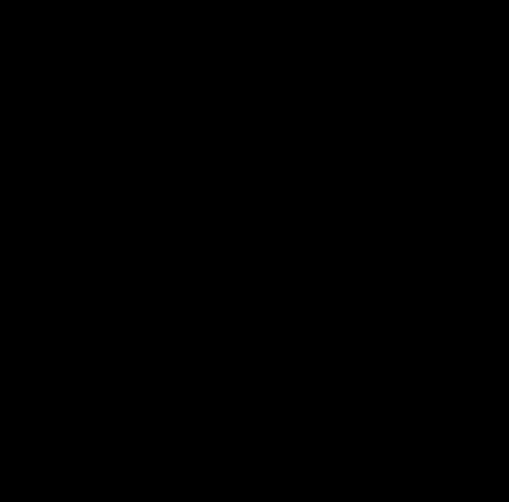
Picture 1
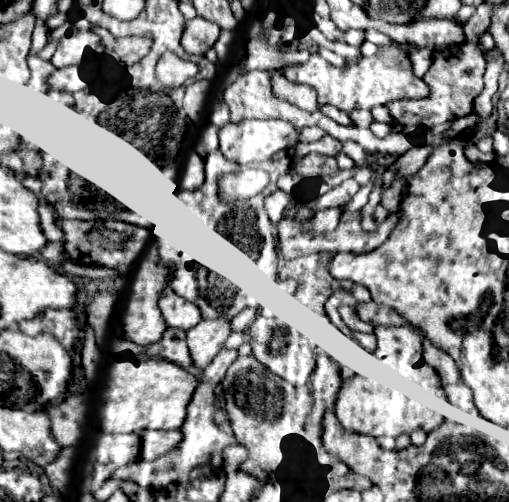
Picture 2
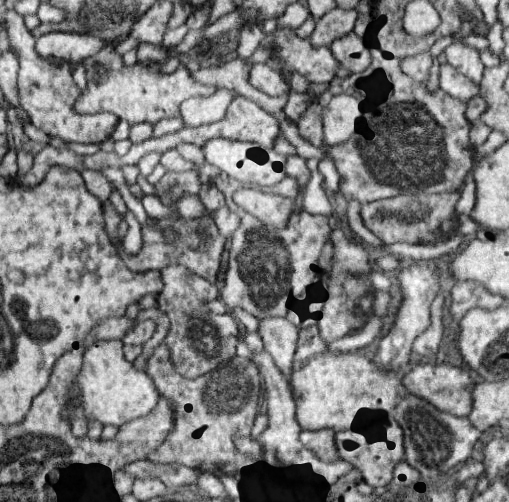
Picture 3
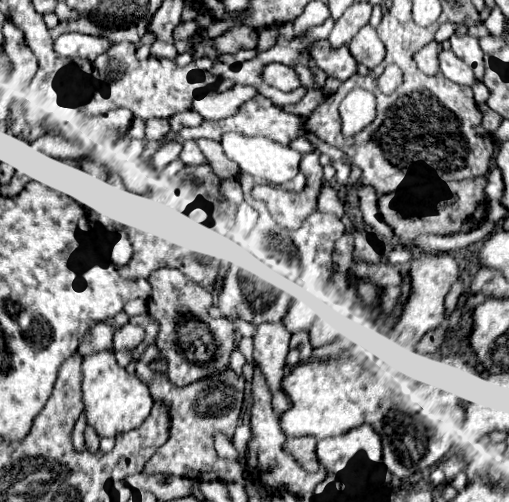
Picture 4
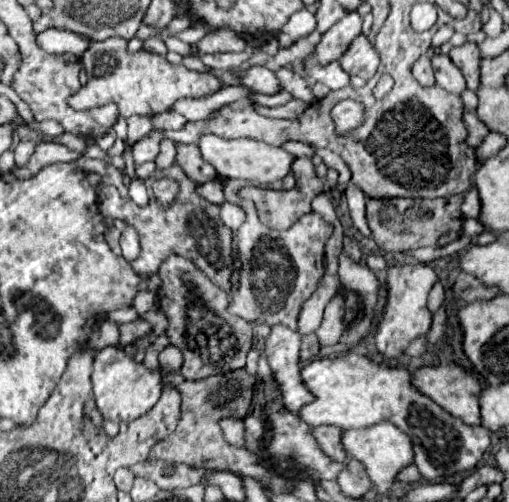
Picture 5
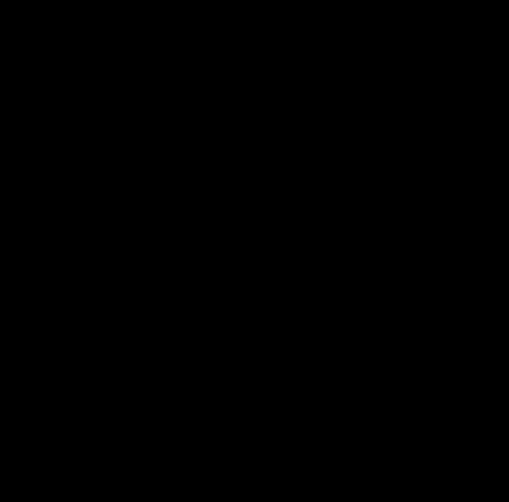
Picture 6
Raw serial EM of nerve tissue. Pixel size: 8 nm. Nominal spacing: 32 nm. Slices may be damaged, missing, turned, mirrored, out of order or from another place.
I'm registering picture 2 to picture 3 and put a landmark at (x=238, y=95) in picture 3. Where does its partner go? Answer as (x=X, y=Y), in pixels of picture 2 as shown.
(x=259, y=70)

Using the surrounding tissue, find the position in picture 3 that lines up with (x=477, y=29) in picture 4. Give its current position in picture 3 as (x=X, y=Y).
(x=478, y=40)

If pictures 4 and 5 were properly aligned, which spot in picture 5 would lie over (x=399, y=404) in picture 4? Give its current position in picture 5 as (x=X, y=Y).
(x=420, y=407)

